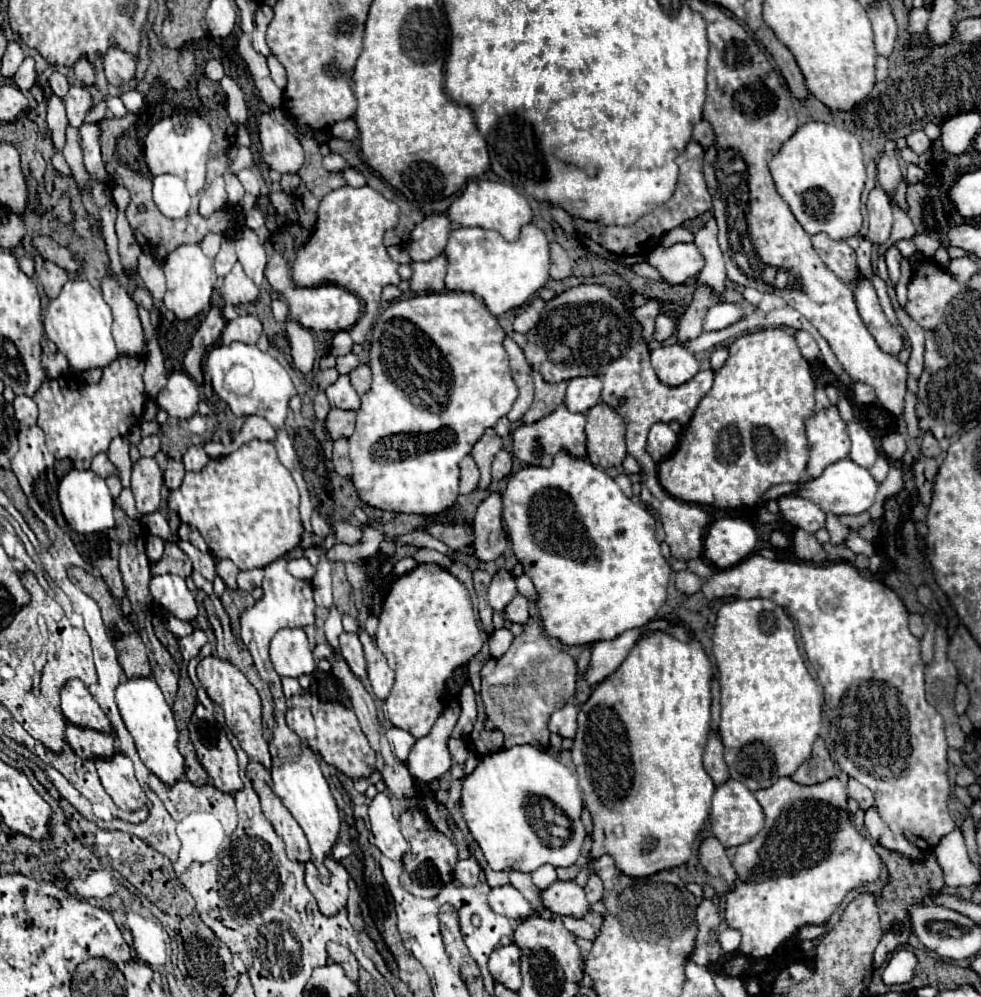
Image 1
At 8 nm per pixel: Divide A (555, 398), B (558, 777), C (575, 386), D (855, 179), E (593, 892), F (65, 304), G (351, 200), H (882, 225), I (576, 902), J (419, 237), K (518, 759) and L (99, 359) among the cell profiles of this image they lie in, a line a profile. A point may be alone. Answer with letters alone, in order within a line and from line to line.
A
B K
C
D
E
F L
G
H
I
J

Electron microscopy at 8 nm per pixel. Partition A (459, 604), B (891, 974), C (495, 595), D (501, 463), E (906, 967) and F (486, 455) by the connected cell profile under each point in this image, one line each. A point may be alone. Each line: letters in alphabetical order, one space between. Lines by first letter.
A
B E
C
D
F

